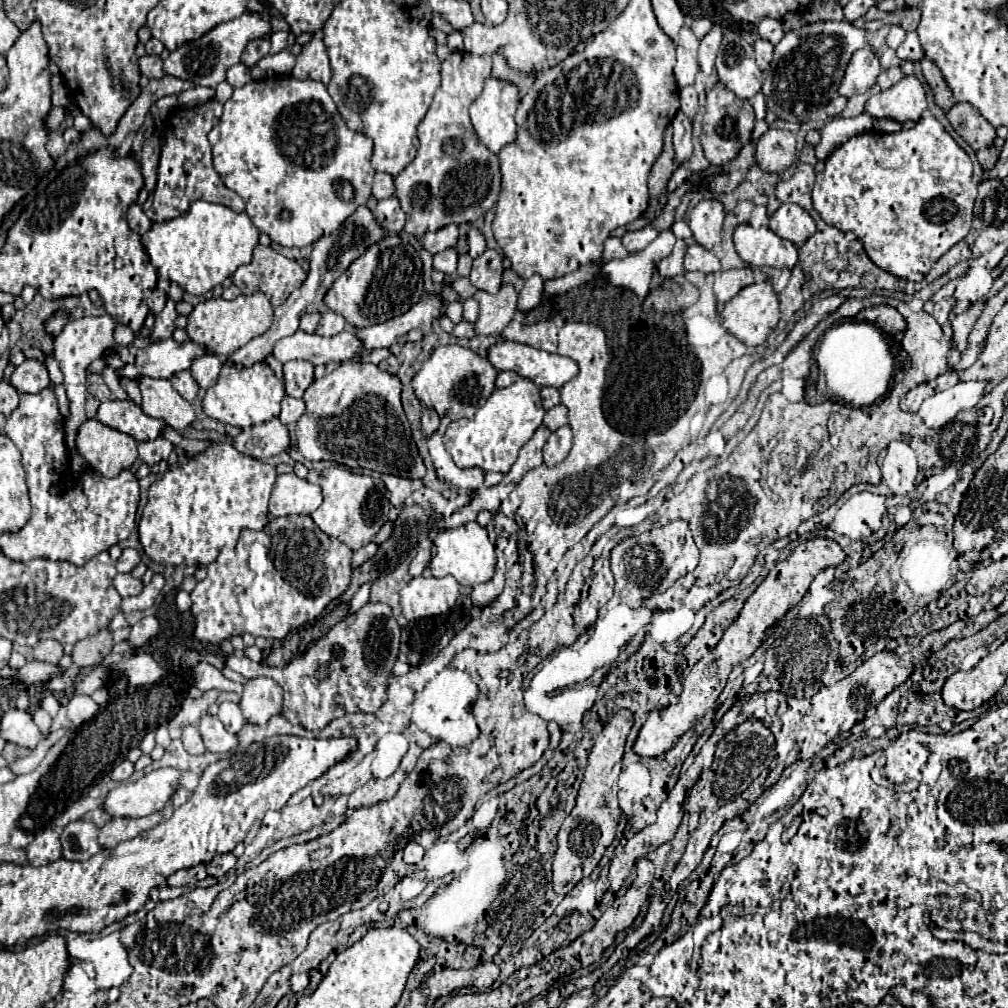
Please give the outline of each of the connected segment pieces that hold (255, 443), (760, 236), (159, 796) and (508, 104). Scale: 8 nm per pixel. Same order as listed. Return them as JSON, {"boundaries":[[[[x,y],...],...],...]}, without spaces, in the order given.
{"boundaries":[[[[274,417],[262,425],[244,429],[238,437],[234,437],[234,447],[248,457],[270,459],[290,447],[290,433],[286,425]]],[[[740,225],[734,231],[734,245],[750,267],[794,269],[798,265],[796,245],[778,237],[768,227],[754,229],[752,225]]],[[[156,769],[134,783],[120,785],[104,797],[104,811],[112,817],[146,817],[162,811],[180,785],[178,769]]],[[[490,77],[482,95],[470,105],[474,131],[482,145],[498,153],[516,139],[514,113],[518,107],[518,89],[512,83]]]]}

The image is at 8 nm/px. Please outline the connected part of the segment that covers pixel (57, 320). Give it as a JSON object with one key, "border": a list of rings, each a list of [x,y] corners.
{"border":[[[58,311],[54,317],[50,317],[50,319],[46,321],[46,331],[56,337],[56,335],[64,329],[66,323],[68,323],[68,315],[66,315],[64,311]]]}

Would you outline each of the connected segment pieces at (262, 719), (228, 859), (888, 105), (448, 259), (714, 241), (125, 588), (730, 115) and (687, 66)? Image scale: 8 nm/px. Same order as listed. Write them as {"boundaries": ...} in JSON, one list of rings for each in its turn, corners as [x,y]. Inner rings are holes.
{"boundaries":[[[[270,677],[248,679],[240,707],[248,723],[264,725],[270,717],[282,713],[282,687]]],[[[222,853],[222,855],[216,855],[206,867],[208,867],[208,875],[224,877],[234,865],[236,865],[236,857],[232,853]]],[[[906,75],[890,89],[884,89],[872,95],[866,103],[866,111],[876,119],[894,119],[894,121],[918,121],[918,117],[926,111],[926,89],[914,77]]],[[[444,249],[434,255],[434,269],[442,271],[446,275],[452,275],[452,273],[456,273],[456,259],[458,259],[458,255],[454,249]]],[[[702,199],[692,211],[690,211],[690,229],[694,233],[694,239],[706,247],[712,249],[720,243],[722,223],[724,223],[724,207],[718,199]]],[[[118,573],[116,579],[114,579],[114,587],[118,589],[118,593],[122,597],[132,597],[132,595],[138,595],[142,591],[142,581],[132,577],[132,575],[122,575]]],[[[716,83],[712,91],[706,95],[706,115],[702,119],[702,147],[706,159],[714,167],[728,165],[738,155],[738,151],[748,143],[752,127],[754,127],[752,105],[744,99],[738,99],[722,83]]],[[[682,27],[678,47],[676,47],[676,67],[674,67],[674,75],[680,89],[686,85],[692,85],[696,73],[700,71],[696,61],[698,45],[700,41],[696,39],[696,35],[688,27]]]]}

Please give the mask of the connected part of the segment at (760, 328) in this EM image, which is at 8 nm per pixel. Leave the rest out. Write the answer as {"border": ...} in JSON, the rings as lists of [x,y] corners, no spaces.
{"border":[[[768,281],[764,283],[754,283],[748,285],[746,289],[738,291],[724,307],[724,311],[720,313],[720,323],[726,331],[730,331],[734,337],[738,337],[742,343],[746,343],[748,347],[758,347],[766,343],[766,337],[776,329],[778,325],[778,295],[774,293],[772,285]]]}

